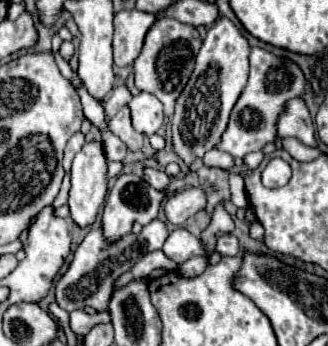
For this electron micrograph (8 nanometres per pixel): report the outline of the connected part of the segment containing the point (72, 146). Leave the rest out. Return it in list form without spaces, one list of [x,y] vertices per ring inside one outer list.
[[[76,133],[76,135],[72,135],[68,143],[66,143],[62,160],[62,165],[65,172],[70,171],[74,155],[80,151],[80,147],[82,147],[82,145],[84,145],[84,135],[82,135],[82,133]]]

